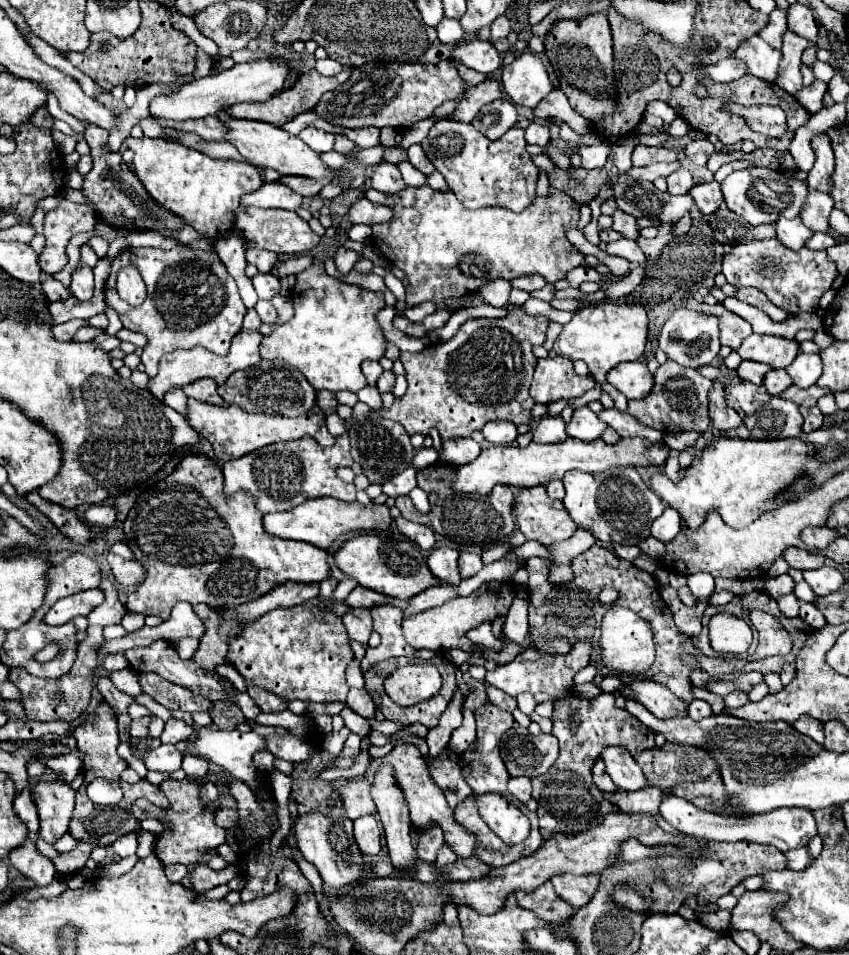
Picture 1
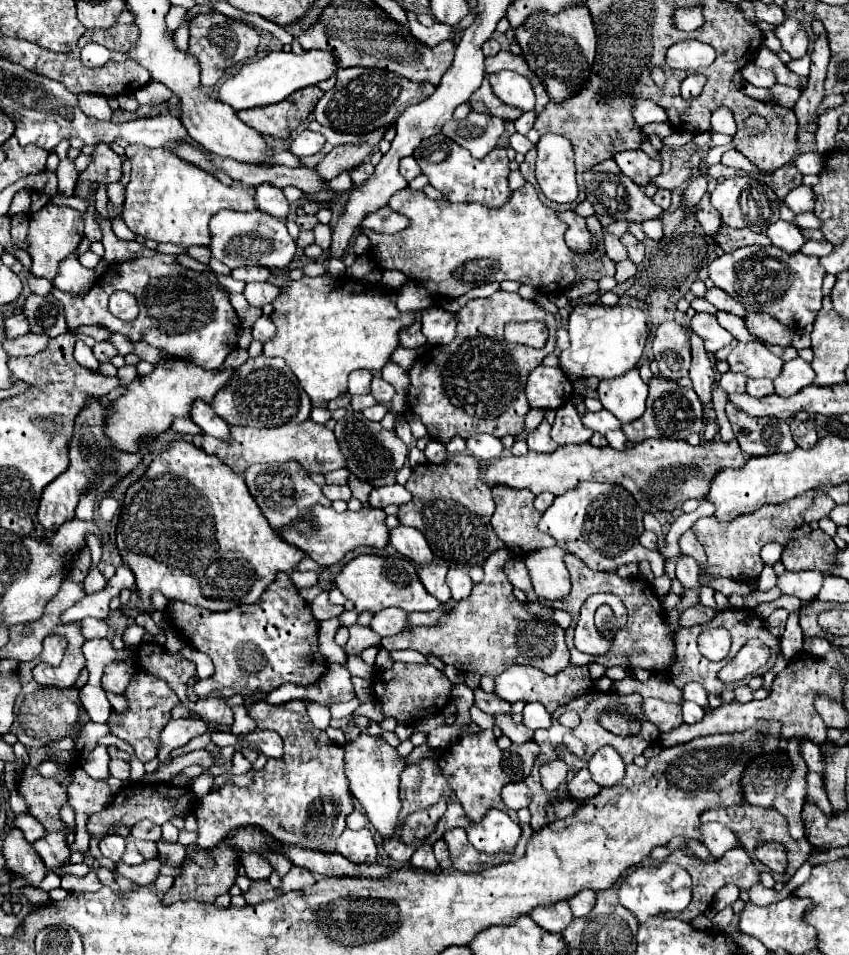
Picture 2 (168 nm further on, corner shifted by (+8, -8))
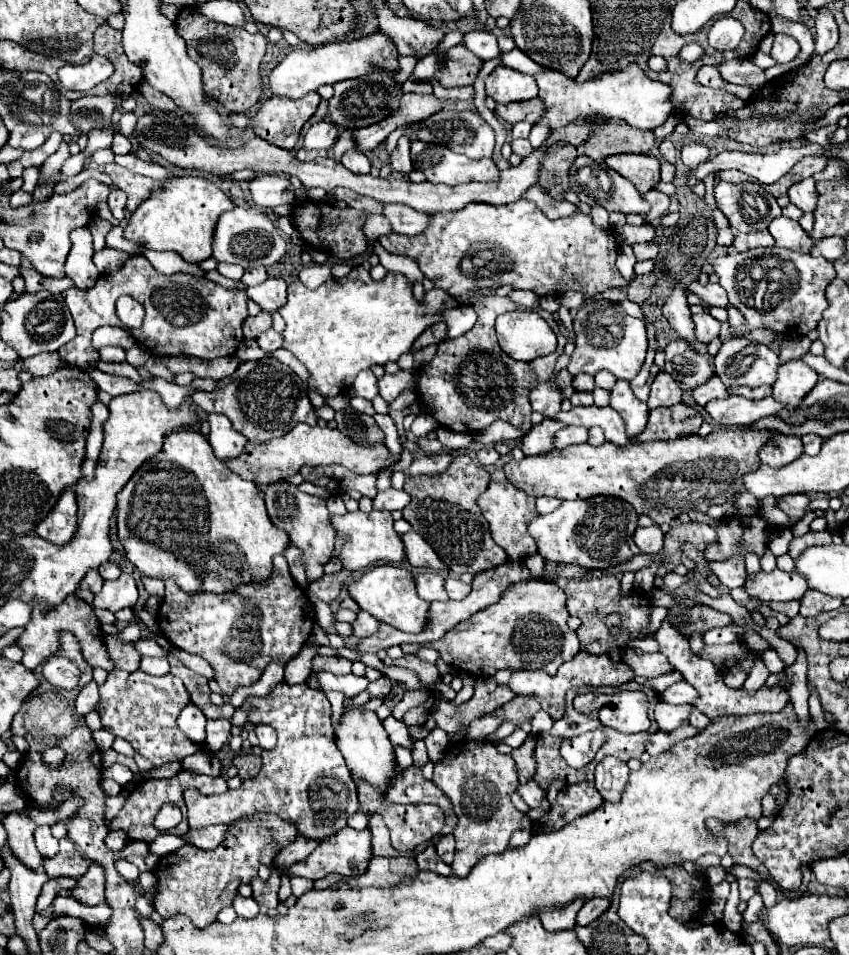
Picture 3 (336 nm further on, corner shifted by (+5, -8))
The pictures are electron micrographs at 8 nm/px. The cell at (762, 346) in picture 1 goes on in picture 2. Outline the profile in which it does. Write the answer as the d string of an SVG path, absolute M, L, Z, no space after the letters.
M757 341L739 343L729 353L727 363L733 373L743 373L745 377L767 377L767 379L775 379L783 367L783 361Z

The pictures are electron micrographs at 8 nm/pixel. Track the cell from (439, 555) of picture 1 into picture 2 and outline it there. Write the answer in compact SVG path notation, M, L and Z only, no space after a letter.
M423 565L417 573L419 573L419 579L421 579L423 587L425 587L435 599L439 599L441 603L447 603L447 601L451 599L449 587L447 587L447 583L445 583L447 567L443 567L443 565Z

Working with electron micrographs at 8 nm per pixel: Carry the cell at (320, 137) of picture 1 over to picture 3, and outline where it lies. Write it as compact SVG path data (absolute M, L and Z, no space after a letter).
M314 123L306 137L304 137L304 149L330 149L338 137L338 127L332 123Z

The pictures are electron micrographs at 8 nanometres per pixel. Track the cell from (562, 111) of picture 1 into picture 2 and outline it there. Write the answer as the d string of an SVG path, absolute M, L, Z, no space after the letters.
M533 111L523 113L523 115L515 121L515 131L521 133L521 135L525 135L525 133L533 127L533 123L535 123L535 113L533 113Z

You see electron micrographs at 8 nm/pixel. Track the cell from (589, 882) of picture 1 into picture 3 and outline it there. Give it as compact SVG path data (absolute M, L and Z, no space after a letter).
M594 897L584 901L580 913L578 913L578 925L588 925L590 921L594 921L594 917L600 917L606 909L610 907L610 899L602 899L602 897Z

